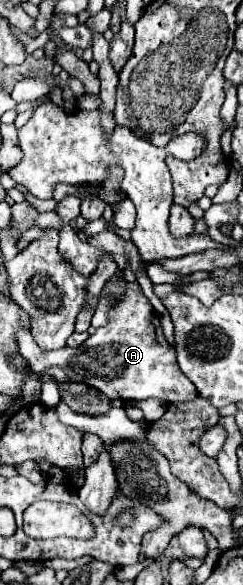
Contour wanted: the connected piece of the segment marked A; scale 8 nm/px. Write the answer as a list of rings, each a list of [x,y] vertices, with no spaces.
[[[129,284],[127,296],[109,312],[109,322],[91,334],[81,346],[43,350],[35,344],[29,330],[21,330],[17,334],[17,344],[19,354],[27,360],[33,372],[43,374],[45,370],[59,366],[71,382],[83,382],[115,400],[139,402],[157,398],[163,402],[187,402],[197,396],[195,384],[191,384],[191,380],[187,380],[179,370],[175,350],[167,344],[153,306],[141,294],[137,284]]]

